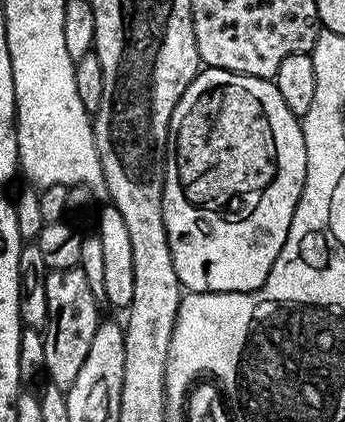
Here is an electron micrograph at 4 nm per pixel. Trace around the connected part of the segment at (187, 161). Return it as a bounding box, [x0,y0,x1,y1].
[163,69,307,294]

